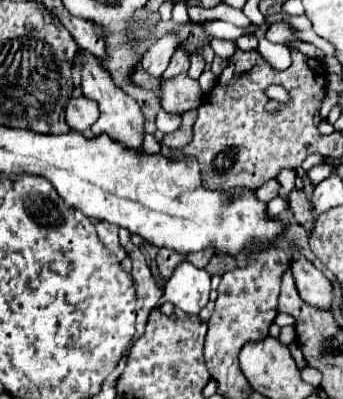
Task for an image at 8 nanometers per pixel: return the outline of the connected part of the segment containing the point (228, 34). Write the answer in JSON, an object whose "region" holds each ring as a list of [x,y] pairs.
{"region":[[[212,20],[212,22],[206,22],[206,32],[212,36],[212,38],[226,38],[226,40],[238,40],[240,36],[244,34],[254,34],[256,32],[256,24],[250,24],[246,28],[240,28],[240,26],[234,26],[234,24],[228,24],[228,22],[222,22],[222,20]]]}

